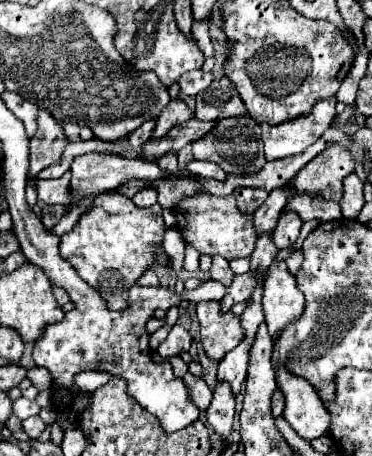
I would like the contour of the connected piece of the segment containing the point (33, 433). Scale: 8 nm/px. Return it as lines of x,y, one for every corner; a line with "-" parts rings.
35,415
35,417
29,417
29,419
25,419
23,421
23,429
25,429
25,433
31,437
31,439
39,439
39,435
45,431
45,423
43,423
43,419
39,417
39,415

